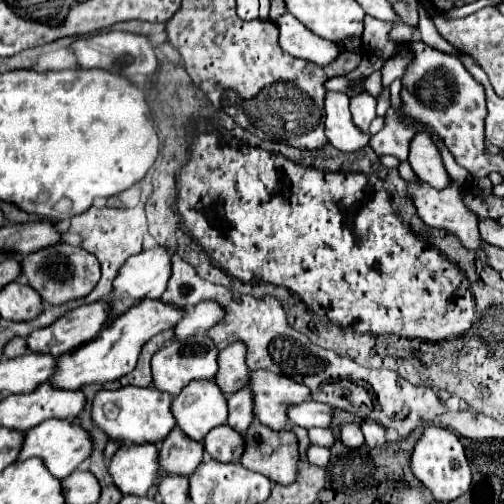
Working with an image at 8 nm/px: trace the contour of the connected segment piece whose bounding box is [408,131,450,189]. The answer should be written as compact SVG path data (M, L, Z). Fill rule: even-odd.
M418 131L412 141L410 141L410 157L408 163L412 165L414 173L428 181L430 185L434 185L436 189L442 189L442 185L446 185L448 173L444 169L444 163L440 159L440 153L436 149L436 145L432 143L432 139L428 137L428 133Z

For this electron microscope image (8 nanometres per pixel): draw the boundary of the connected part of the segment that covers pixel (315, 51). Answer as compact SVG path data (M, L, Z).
M284 13L274 21L280 29L280 47L292 57L326 67L342 53L342 47L314 35L294 15Z

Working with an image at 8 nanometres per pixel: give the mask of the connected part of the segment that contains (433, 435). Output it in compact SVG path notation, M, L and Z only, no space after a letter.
M428 427L412 451L412 473L434 493L436 501L454 501L470 489L472 471L458 437L442 427Z

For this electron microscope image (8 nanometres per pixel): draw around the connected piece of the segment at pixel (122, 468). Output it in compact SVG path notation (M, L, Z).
M154 443L122 445L112 457L108 471L124 495L146 495L160 471Z

